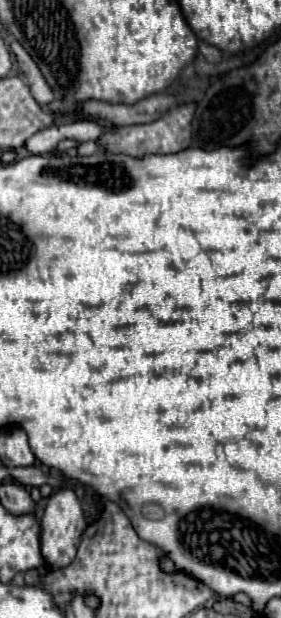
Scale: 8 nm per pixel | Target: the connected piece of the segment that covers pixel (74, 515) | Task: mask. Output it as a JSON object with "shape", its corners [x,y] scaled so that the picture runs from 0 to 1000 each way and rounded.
{"shape":[[[206,793],[192,803],[178,803],[164,825],[149,832],[142,841],[142,890],[149,890],[149,903],[171,913],[178,922],[214,922],[235,919],[263,900],[270,900],[270,887],[285,880],[285,867],[306,858],[306,838],[292,828],[292,816],[270,806],[270,799],[256,793]]]}

